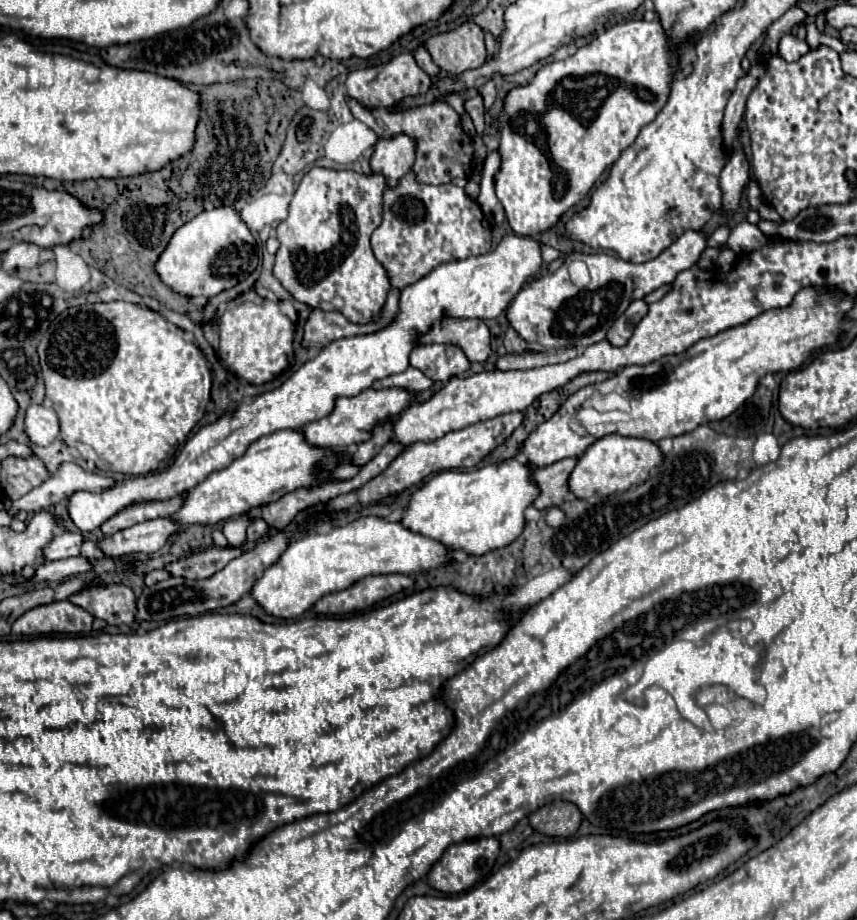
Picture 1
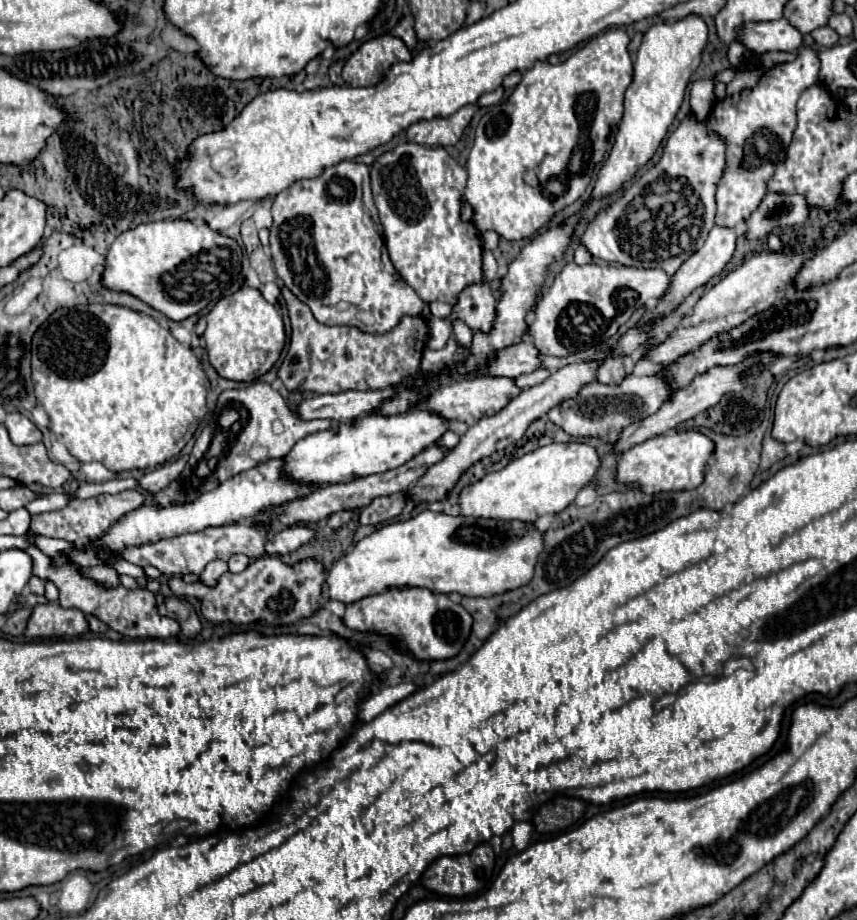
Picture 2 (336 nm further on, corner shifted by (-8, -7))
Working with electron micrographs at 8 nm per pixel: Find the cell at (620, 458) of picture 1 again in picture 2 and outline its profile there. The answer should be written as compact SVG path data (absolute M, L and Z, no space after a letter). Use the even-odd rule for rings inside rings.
M676 431L652 437L642 445L634 445L620 455L616 467L616 479L622 485L638 485L642 493L694 489L704 479L706 459L712 455L714 443L698 431Z

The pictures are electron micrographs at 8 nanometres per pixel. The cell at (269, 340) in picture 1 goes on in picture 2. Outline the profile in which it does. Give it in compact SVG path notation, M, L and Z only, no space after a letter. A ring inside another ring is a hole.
M242 287L234 295L222 297L206 315L208 327L204 331L206 351L216 373L230 381L252 383L268 373L282 355L286 343L284 321L258 289Z

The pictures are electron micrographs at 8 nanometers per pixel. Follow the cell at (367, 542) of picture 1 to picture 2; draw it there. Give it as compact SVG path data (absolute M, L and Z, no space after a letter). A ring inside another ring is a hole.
M420 511L408 521L394 521L382 525L372 535L360 539L352 551L342 555L326 571L324 593L332 601L354 603L370 593L382 593L390 585L406 587L428 587L434 593L460 593L466 597L492 597L510 589L526 585L534 573L536 557L542 551L542 533L532 523L522 521L498 521L498 519L474 519L474 517L452 517L434 511Z

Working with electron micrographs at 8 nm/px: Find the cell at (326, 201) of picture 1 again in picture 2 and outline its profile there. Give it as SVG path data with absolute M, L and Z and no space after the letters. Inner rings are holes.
M342 161L338 165L332 165L328 169L324 169L318 177L314 179L302 179L302 181L296 181L292 183L288 189L280 191L274 199L274 205L272 205L272 217L274 217L274 225L270 227L270 249L272 249L272 259L274 259L274 269L276 269L276 275L282 279L282 283L302 301L306 303L314 317L324 323L324 325L354 325L366 333L374 333L374 335L384 335L388 331L392 331L402 317L406 315L418 315L418 313L426 313L426 317L430 315L430 309L428 305L416 295L416 291L400 277L400 273L394 269L392 263L382 263L380 265L380 253L384 251L384 237L380 235L380 219L378 219L378 211L374 207L374 201L372 201L372 189L370 189L370 167L364 165L364 163L354 163L354 161ZM382 247L382 249L380 249ZM314 255L316 255L316 261L322 265L322 267L314 267Z

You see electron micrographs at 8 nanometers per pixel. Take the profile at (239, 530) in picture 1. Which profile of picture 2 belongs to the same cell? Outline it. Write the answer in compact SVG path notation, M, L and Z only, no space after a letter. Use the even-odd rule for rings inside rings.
M234 555L234 557L230 557L230 561L228 561L230 573L242 573L248 565L250 565L250 559L248 559L246 555Z

